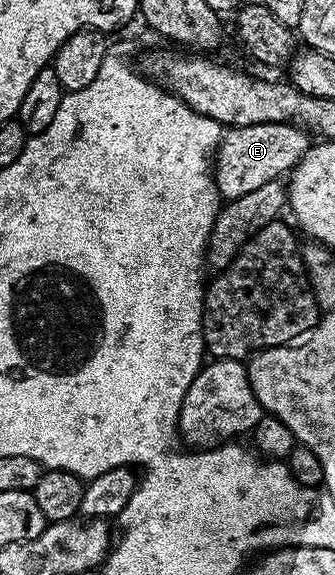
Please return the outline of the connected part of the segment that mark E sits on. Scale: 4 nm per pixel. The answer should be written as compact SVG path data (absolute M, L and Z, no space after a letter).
M260 122L239 128L227 127L218 144L218 151L212 157L212 171L219 197L223 201L244 198L244 194L264 186L264 182L285 177L293 172L311 143L311 133L296 124Z

